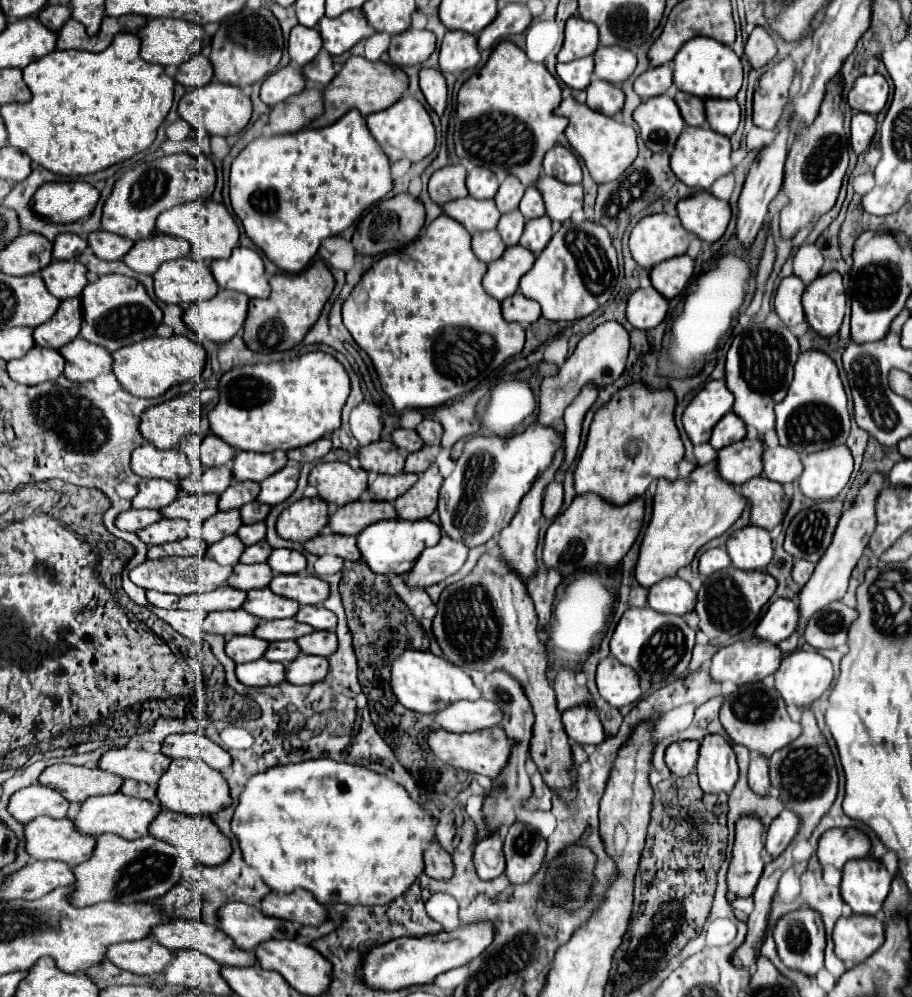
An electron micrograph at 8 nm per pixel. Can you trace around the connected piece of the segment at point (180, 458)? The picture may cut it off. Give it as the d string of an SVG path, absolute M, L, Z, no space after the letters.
M142 444L132 452L132 472L142 478L164 478L174 484L190 476L190 460L178 450L158 450L152 444Z

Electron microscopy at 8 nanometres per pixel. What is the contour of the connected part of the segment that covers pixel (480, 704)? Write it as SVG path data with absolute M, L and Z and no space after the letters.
M480 698L474 702L460 700L460 702L446 706L444 710L436 714L434 722L440 728L450 730L450 732L474 732L474 730L498 726L502 718L504 714L498 708L498 704L486 698Z

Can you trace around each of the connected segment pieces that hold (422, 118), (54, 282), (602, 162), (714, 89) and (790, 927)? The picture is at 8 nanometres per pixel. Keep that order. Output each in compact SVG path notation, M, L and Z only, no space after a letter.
M412 96L398 100L396 104L392 104L390 108L386 108L382 112L370 114L366 118L366 122L368 122L368 130L370 130L372 138L378 142L378 146L382 148L382 152L388 156L388 160L392 164L402 158L408 158L412 164L416 164L416 162L424 160L426 156L430 156L434 150L436 132L434 132L432 118L428 116L426 108Z
M52 260L52 264L46 266L40 274L52 296L56 296L58 300L68 300L80 296L80 292L88 284L86 272L86 266L78 260Z
M564 98L562 104L554 110L558 116L566 116L570 120L568 128L566 128L566 138L570 142L570 146L580 154L580 158L584 160L592 180L596 184L604 184L604 182L612 182L618 176L622 176L622 172L636 160L638 156L638 144L636 144L636 132L634 128L616 122L614 118L602 116L600 112L588 108L586 104L578 104L574 98Z
M688 40L674 56L674 86L700 98L734 98L742 86L742 62L730 46L718 40Z
M798 908L784 914L782 918L778 918L772 936L776 940L776 950L786 966L800 972L810 972L810 976L816 976L818 970L824 968L824 946L826 946L824 922L816 910Z

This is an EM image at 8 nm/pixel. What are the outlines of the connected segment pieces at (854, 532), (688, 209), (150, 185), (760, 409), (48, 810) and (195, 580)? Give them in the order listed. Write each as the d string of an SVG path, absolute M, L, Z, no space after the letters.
M874 472L868 478L868 482L860 488L860 492L856 494L856 500L852 502L852 506L848 510L844 510L844 514L838 522L838 528L834 532L832 544L828 546L828 550L824 552L820 562L816 564L812 578L808 580L808 584L802 588L802 592L798 596L800 626L806 626L806 620L810 620L810 616L814 612L818 612L820 608L824 608L826 604L830 604L834 600L840 600L846 594L850 574L852 574L858 558L862 556L864 548L868 546L868 540L876 528L876 500L878 500L878 494L882 492L882 488L886 486L886 482L888 480L880 472Z
M698 192L678 202L678 216L700 240L716 242L730 222L730 204L710 192Z
M172 154L162 156L152 162L142 162L132 170L124 172L104 204L102 214L102 228L130 240L150 238L156 232L156 218L178 204L190 200L204 200L210 198L216 186L216 170L214 164L208 160L198 160L190 154Z
M754 324L742 334L734 336L726 356L726 388L734 394L734 414L738 414L746 426L764 434L774 428L774 406L786 396L794 364L800 354L798 338L786 326L768 328L766 324Z
M36 784L30 788L22 788L18 794L14 794L8 808L18 822L26 824L38 816L64 818L68 812L68 800L62 798L56 790Z
M160 558L160 560L146 560L144 564L136 566L130 572L130 580L144 588L144 590L156 590L156 592L166 592L166 594L176 594L176 596L184 596L184 594L202 594L202 592L212 592L220 586L226 584L228 576L232 574L232 566L220 566L218 562L210 560L210 558Z

